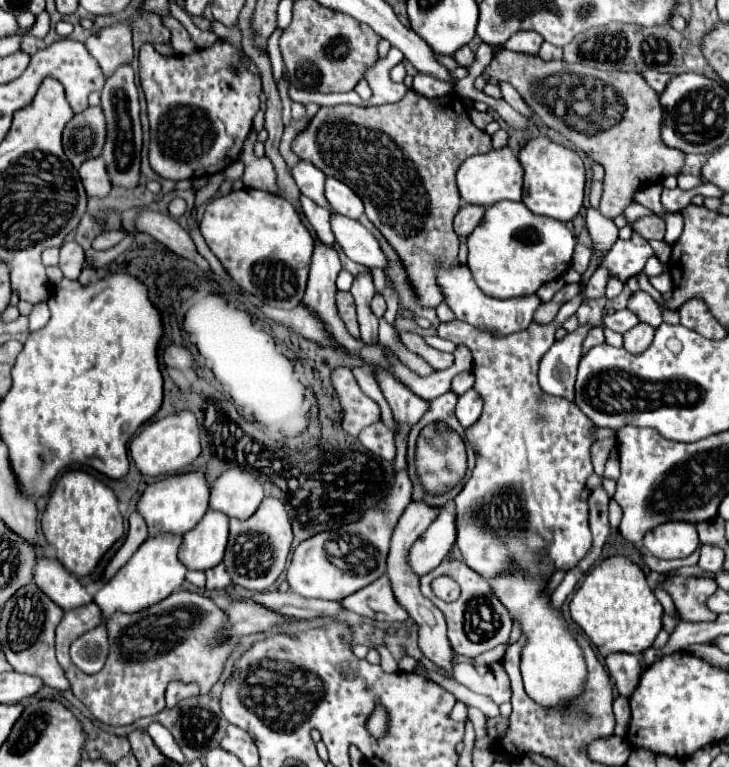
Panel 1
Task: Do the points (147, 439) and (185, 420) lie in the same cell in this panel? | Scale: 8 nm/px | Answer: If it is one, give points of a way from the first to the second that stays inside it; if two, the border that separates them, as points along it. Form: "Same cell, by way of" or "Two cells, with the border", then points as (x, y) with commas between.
Same cell, by way of (154, 431)

